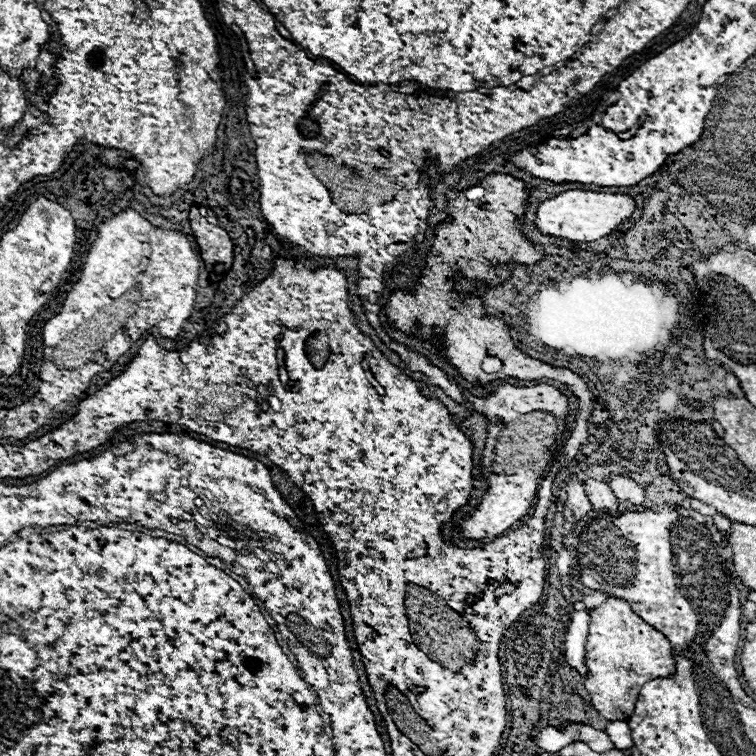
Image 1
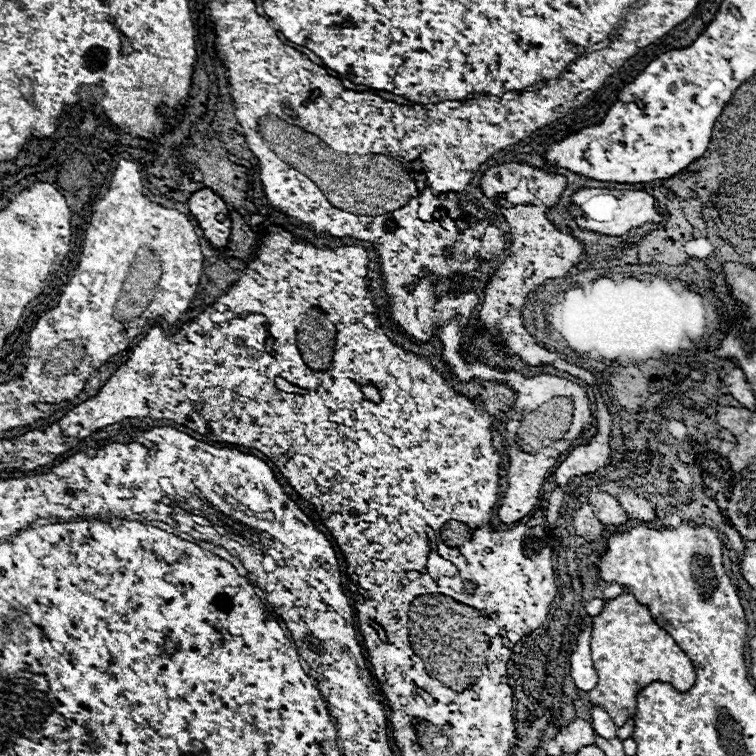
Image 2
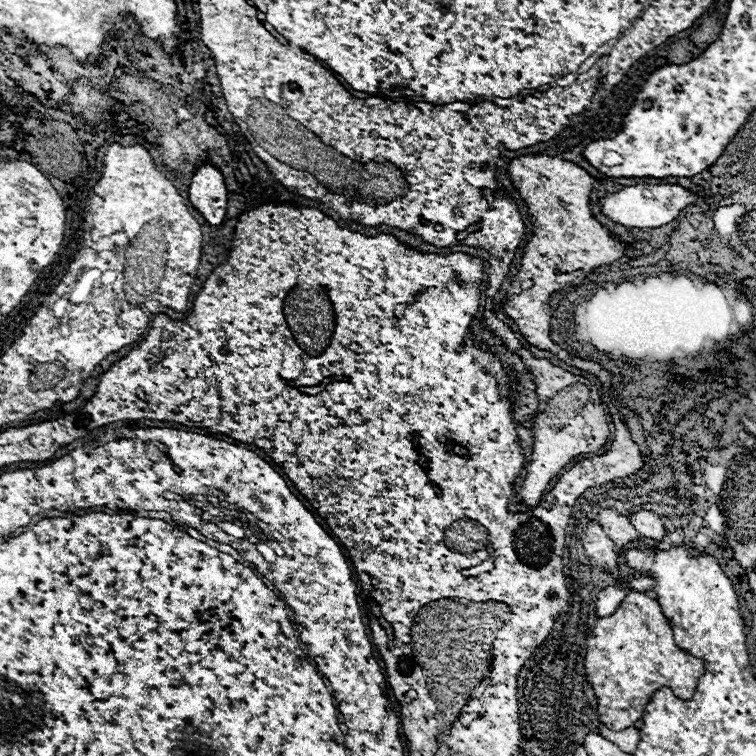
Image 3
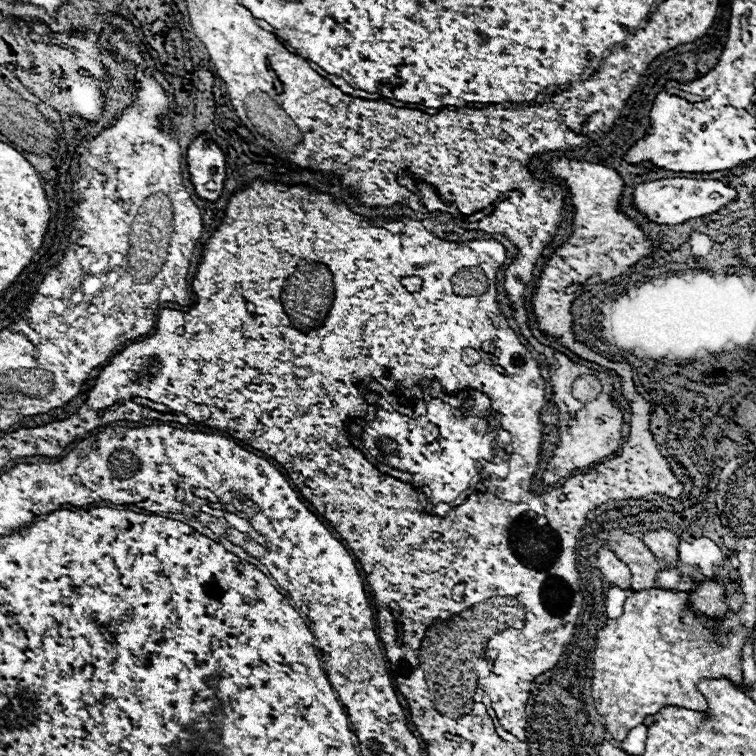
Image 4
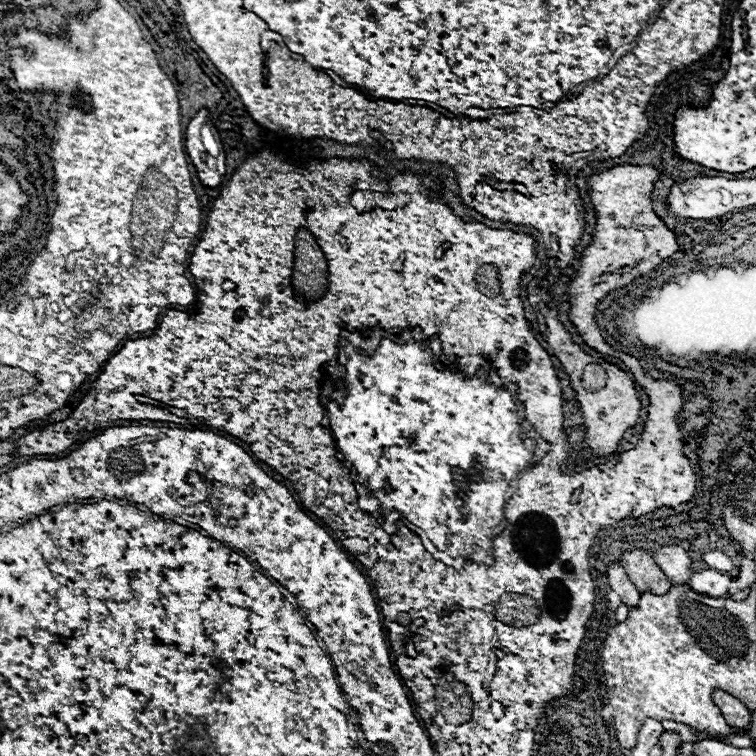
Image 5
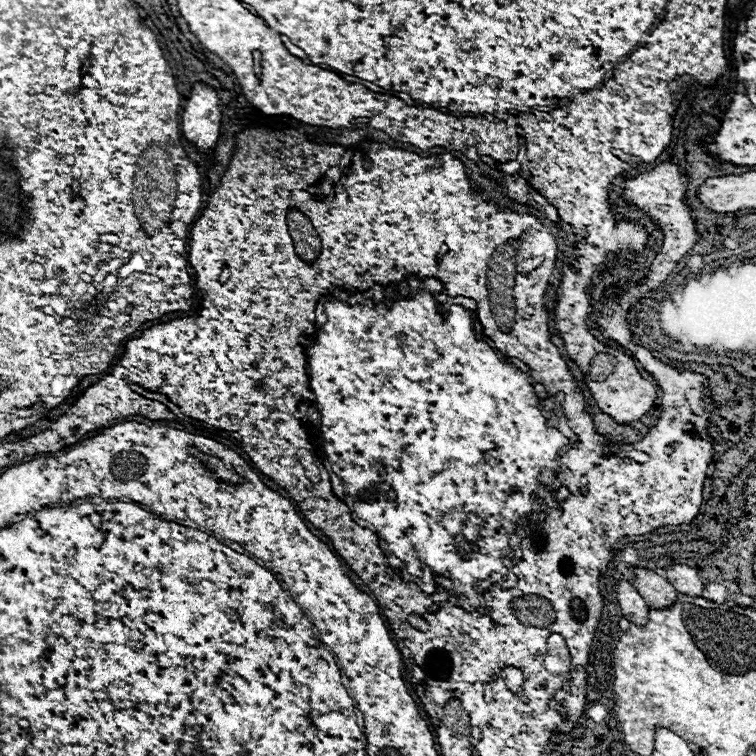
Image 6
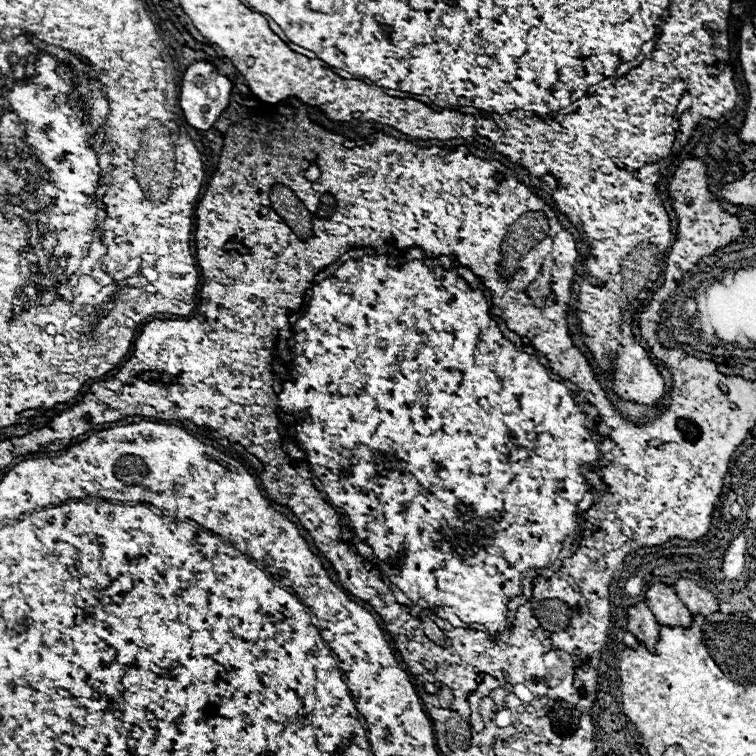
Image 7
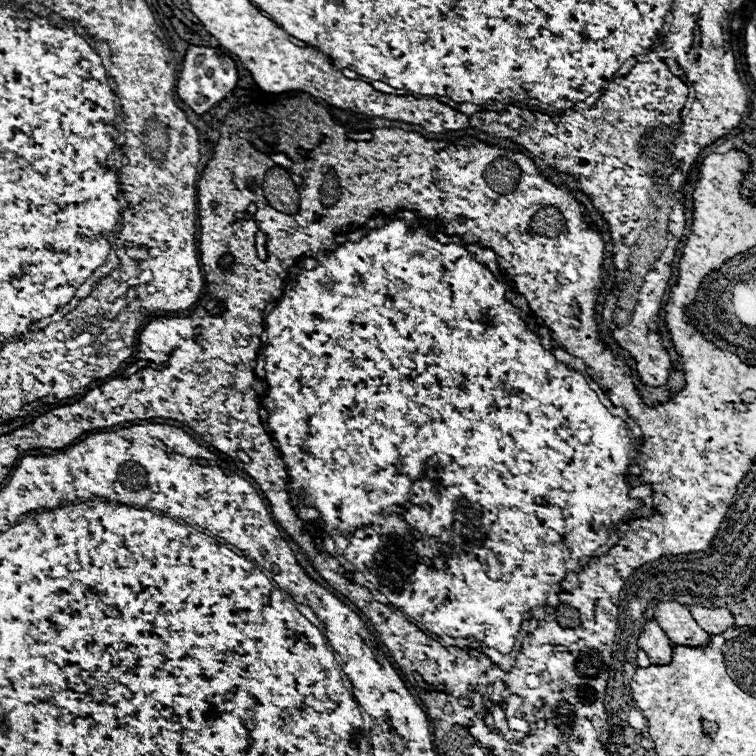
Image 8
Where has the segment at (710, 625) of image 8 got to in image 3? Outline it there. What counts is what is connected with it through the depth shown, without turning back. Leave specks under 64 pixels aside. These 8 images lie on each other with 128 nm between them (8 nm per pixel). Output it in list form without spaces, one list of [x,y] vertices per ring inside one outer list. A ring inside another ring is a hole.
[[[640,510],[636,514],[630,516],[630,522],[634,524],[634,528],[638,530],[640,536],[660,544],[664,540],[664,534],[666,534],[666,528],[664,524],[660,522],[658,516],[654,516],[654,512],[648,512],[648,510]]]

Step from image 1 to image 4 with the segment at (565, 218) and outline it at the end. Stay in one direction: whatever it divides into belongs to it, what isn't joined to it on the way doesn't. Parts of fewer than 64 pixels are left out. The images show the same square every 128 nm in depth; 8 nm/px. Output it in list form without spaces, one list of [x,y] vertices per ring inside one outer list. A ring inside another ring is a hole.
[[[666,178],[654,180],[636,186],[634,190],[634,208],[640,210],[648,220],[658,224],[682,224],[692,218],[700,218],[736,200],[736,190],[720,180],[702,180],[702,178]]]

